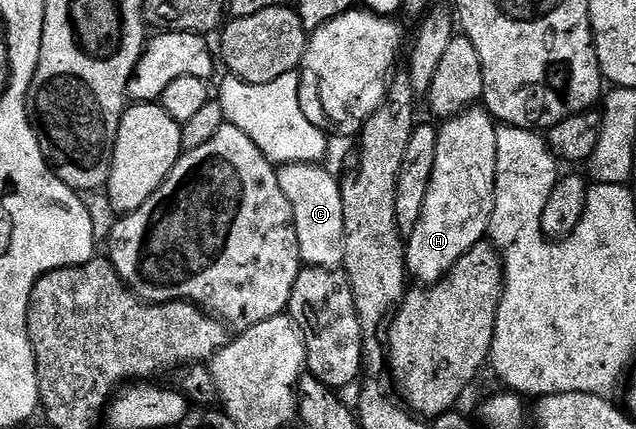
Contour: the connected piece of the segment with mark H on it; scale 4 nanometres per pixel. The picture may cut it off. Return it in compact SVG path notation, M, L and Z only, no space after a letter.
M467 108L460 113L455 114L453 118L445 119L437 127L438 139L436 140L436 164L432 168L432 180L428 184L428 196L424 196L424 212L420 216L420 220L416 224L416 228L405 239L406 243L406 268L411 279L414 278L418 284L433 284L441 280L447 272L454 267L460 260L460 256L464 256L469 252L476 243L483 241L487 237L490 228L490 217L492 216L492 208L494 207L494 181L496 180L496 132L498 126L493 118L491 118L485 108Z

